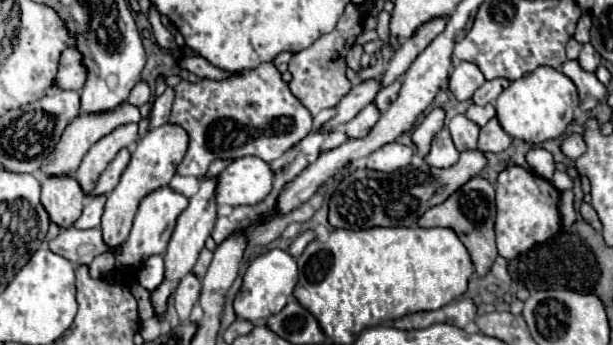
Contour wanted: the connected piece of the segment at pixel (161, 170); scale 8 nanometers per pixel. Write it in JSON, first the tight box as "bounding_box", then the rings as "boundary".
{"bounding_box":[102,123,188,249],"boundary":[[[172,123],[150,129],[148,135],[142,141],[138,141],[138,145],[132,151],[132,159],[130,159],[126,171],[122,173],[120,183],[116,185],[114,191],[108,193],[106,209],[102,215],[102,237],[110,249],[116,249],[126,241],[142,197],[146,197],[146,195],[154,193],[154,189],[162,189],[170,183],[186,149],[188,149],[188,133],[182,127],[172,125]]]}

